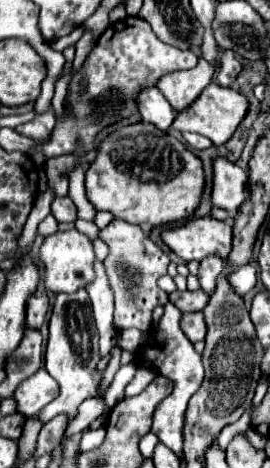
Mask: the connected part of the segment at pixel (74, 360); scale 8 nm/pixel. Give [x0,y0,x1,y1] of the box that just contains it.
[38,289,100,423]

